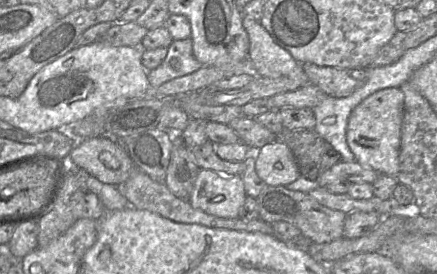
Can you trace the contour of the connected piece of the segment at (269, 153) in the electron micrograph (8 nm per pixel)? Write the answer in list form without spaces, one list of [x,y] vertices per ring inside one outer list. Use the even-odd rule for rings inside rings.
[[[276,140],[255,153],[257,175],[267,186],[285,186],[300,177],[295,158],[289,147]]]

